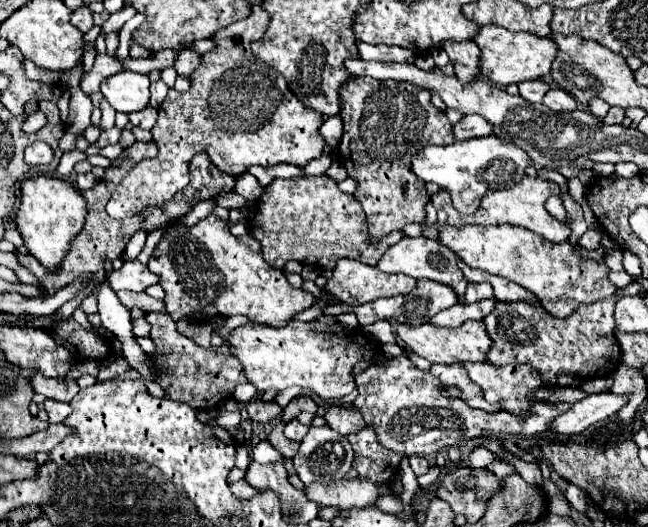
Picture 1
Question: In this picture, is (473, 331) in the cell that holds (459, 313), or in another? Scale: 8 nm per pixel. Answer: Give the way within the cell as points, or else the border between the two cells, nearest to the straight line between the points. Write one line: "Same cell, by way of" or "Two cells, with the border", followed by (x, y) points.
Two cells, with the border (430, 321), (432, 324), (435, 324), (436, 326), (446, 328), (457, 328), (458, 326), (461, 326), (464, 322), (469, 321), (484, 321)

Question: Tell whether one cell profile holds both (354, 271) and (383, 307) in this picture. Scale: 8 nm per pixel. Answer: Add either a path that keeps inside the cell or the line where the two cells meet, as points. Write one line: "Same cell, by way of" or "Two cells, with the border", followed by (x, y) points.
Two cells, with the border (339, 302), (356, 307), (362, 304), (373, 303), (378, 298), (406, 295), (413, 291), (417, 281)

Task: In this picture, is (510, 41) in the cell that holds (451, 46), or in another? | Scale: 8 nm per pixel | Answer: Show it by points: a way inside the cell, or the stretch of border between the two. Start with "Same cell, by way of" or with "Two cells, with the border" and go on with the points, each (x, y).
Two cells, with the border (474, 39), (474, 42), (476, 42), (478, 48), (480, 49), (479, 77)

